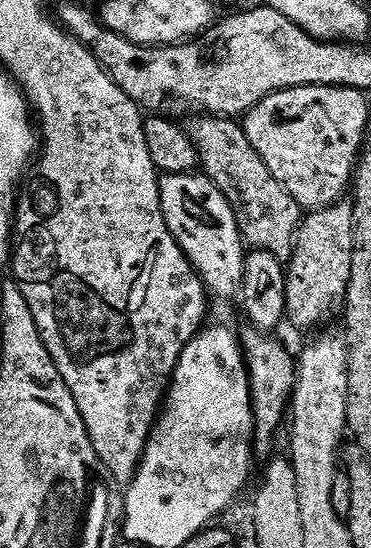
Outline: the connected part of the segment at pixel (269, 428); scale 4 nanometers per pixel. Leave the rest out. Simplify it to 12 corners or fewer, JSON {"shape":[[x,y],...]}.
{"shape":[[242,331],[255,413],[267,450],[295,393],[296,359],[270,333]]}

